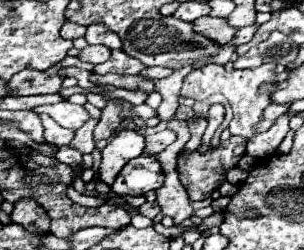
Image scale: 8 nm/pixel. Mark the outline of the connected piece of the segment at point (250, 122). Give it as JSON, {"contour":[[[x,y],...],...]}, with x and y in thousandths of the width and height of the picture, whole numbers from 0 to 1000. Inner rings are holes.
{"contour":[[[684,256],[658,280],[625,288],[605,312],[592,376],[625,384],[638,400],[671,400],[691,376],[730,376],[750,400],[750,416],[763,424],[763,448],[770,448],[763,504],[757,504],[757,528],[763,528],[763,520],[789,520],[789,504],[842,504],[868,472],[868,432],[895,408],[888,384],[901,368],[901,352],[934,352],[941,320],[947,320],[947,288],[908,296],[901,256],[862,256],[862,264],[842,264],[842,272],[763,280],[763,288],[743,288],[737,264],[724,264],[724,256]],[[862,344],[882,344],[882,352],[862,352]]]}

